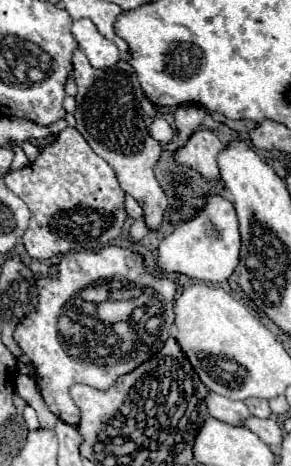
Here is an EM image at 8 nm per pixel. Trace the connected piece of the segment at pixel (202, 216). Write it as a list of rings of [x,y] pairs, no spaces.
[[[206,193],[206,205],[188,223],[178,223],[156,249],[160,273],[182,273],[198,281],[224,283],[240,263],[240,233],[234,205],[218,193]]]

